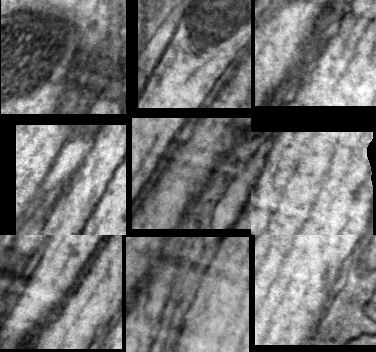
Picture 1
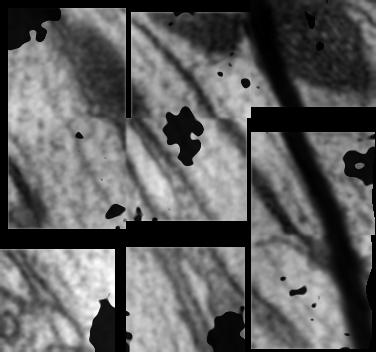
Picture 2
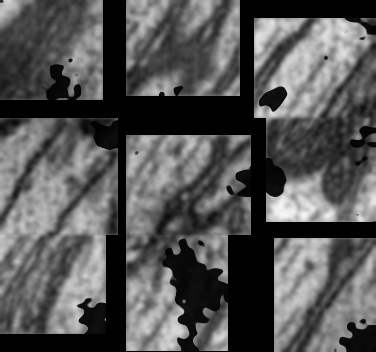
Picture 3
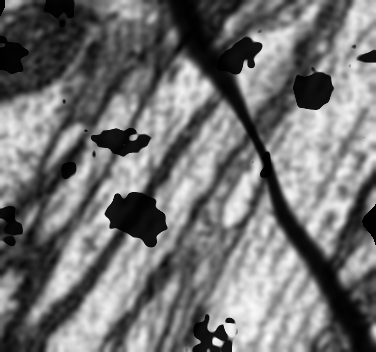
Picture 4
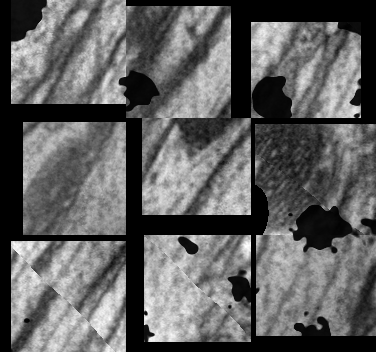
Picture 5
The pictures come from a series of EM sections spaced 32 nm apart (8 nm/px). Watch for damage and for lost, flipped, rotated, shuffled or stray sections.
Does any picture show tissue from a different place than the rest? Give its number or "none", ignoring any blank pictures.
none

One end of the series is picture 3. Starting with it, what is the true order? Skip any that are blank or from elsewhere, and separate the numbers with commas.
3, 2, 5, 4, 1

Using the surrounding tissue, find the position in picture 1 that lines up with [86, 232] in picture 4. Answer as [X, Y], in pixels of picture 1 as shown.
[69, 237]

